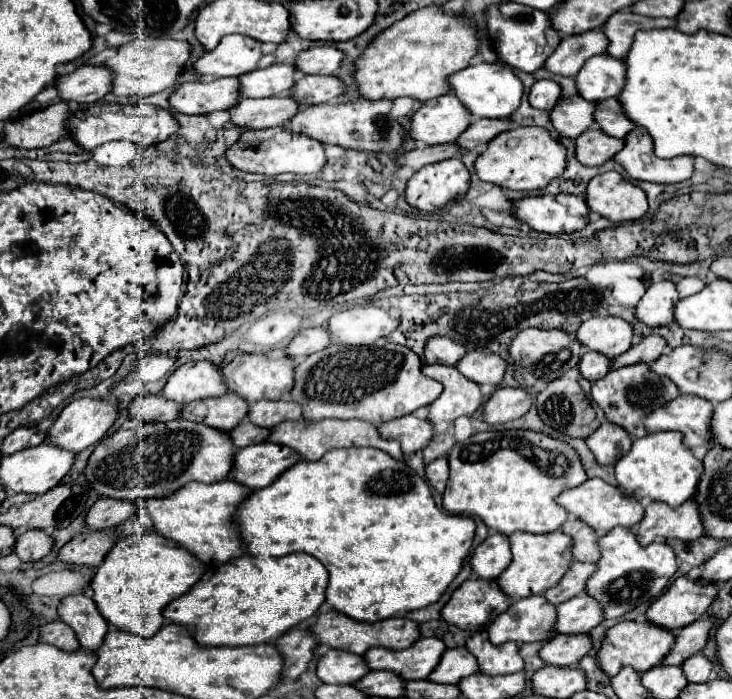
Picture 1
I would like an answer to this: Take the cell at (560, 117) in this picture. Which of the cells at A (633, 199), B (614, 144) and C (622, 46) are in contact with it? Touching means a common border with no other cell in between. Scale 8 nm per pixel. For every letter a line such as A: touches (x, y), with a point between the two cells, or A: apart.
A: apart
B: touches (582, 133)
C: apart

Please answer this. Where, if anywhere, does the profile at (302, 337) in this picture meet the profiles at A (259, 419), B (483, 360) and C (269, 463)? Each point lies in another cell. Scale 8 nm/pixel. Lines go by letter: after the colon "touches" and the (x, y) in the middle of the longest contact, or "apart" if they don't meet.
A: apart
B: apart
C: apart

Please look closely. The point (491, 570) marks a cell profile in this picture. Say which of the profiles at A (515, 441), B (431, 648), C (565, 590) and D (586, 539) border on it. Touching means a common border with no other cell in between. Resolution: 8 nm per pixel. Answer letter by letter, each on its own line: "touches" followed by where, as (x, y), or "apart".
A: touches (498, 533)
B: apart
C: apart
D: apart

